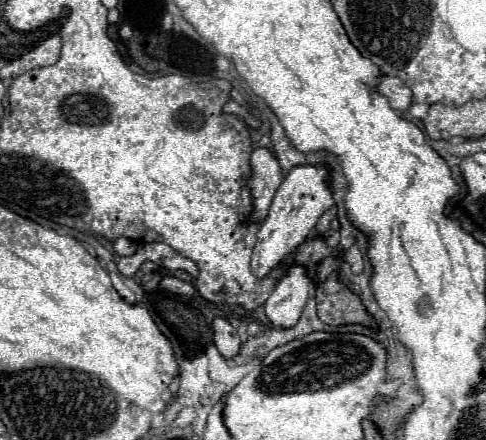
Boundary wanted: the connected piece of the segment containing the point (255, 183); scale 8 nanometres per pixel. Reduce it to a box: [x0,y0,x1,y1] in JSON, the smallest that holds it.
[249,148,283,220]

